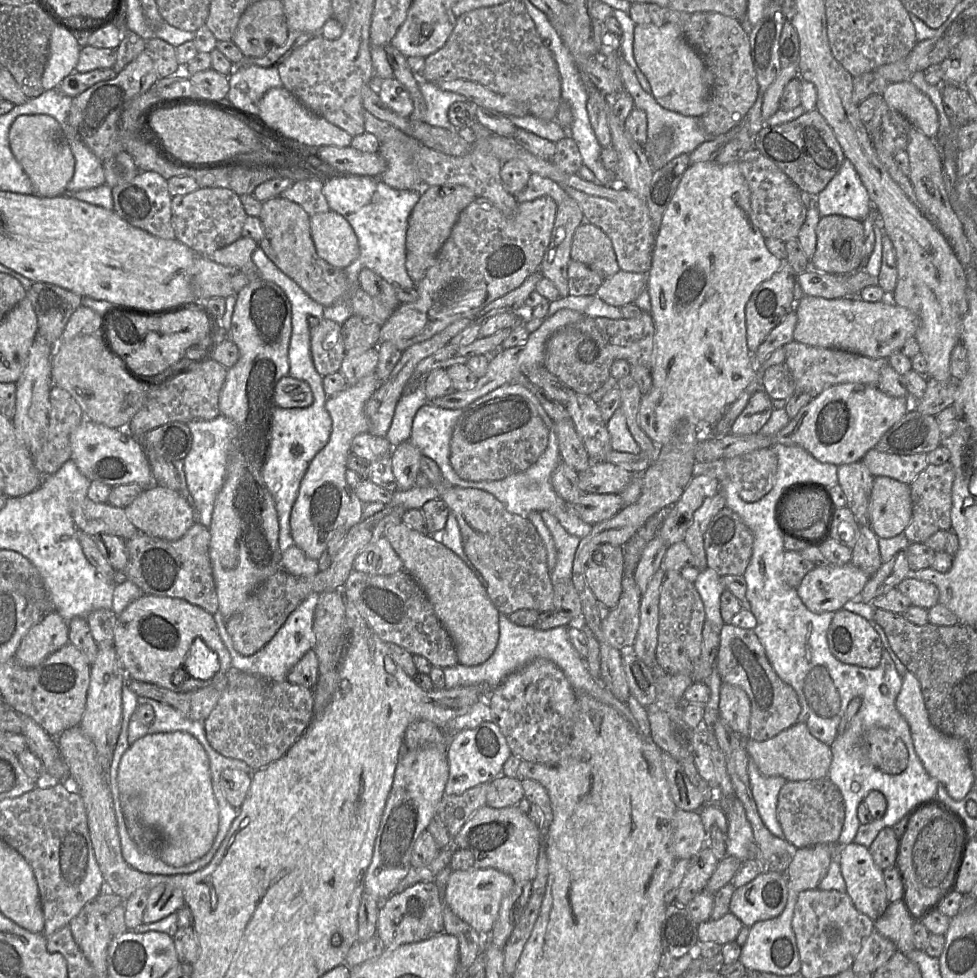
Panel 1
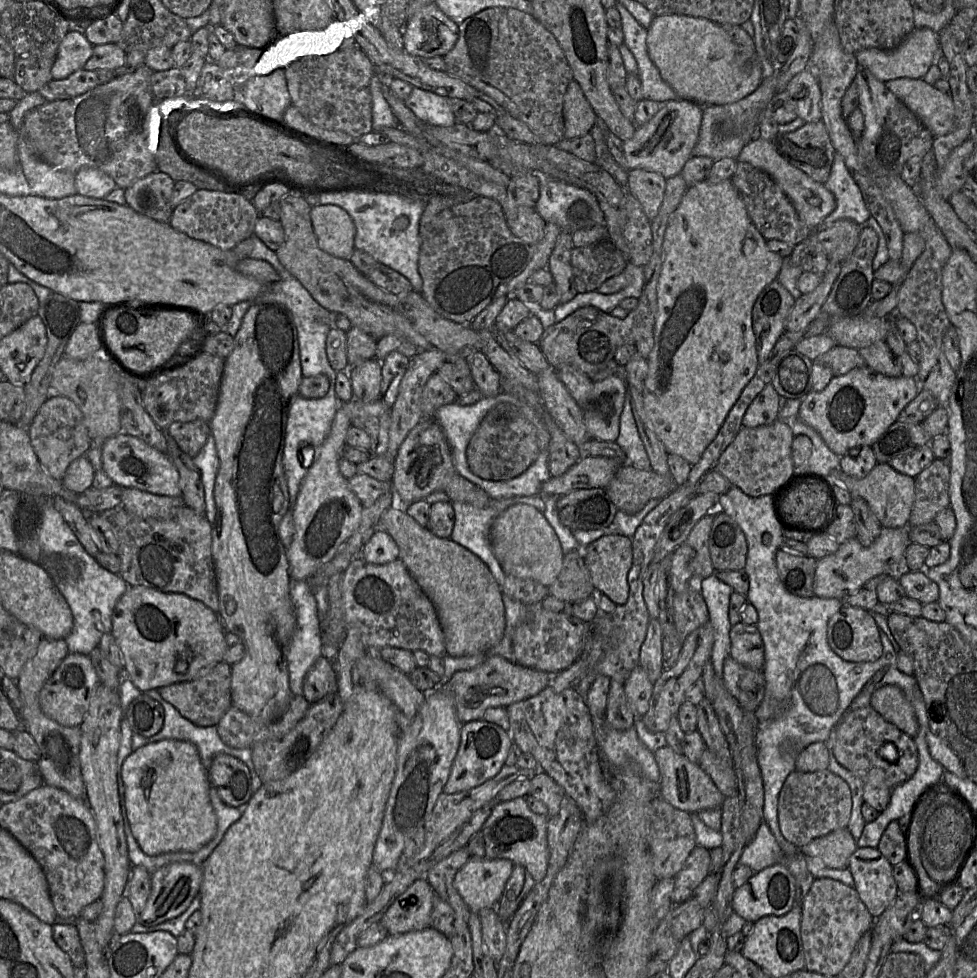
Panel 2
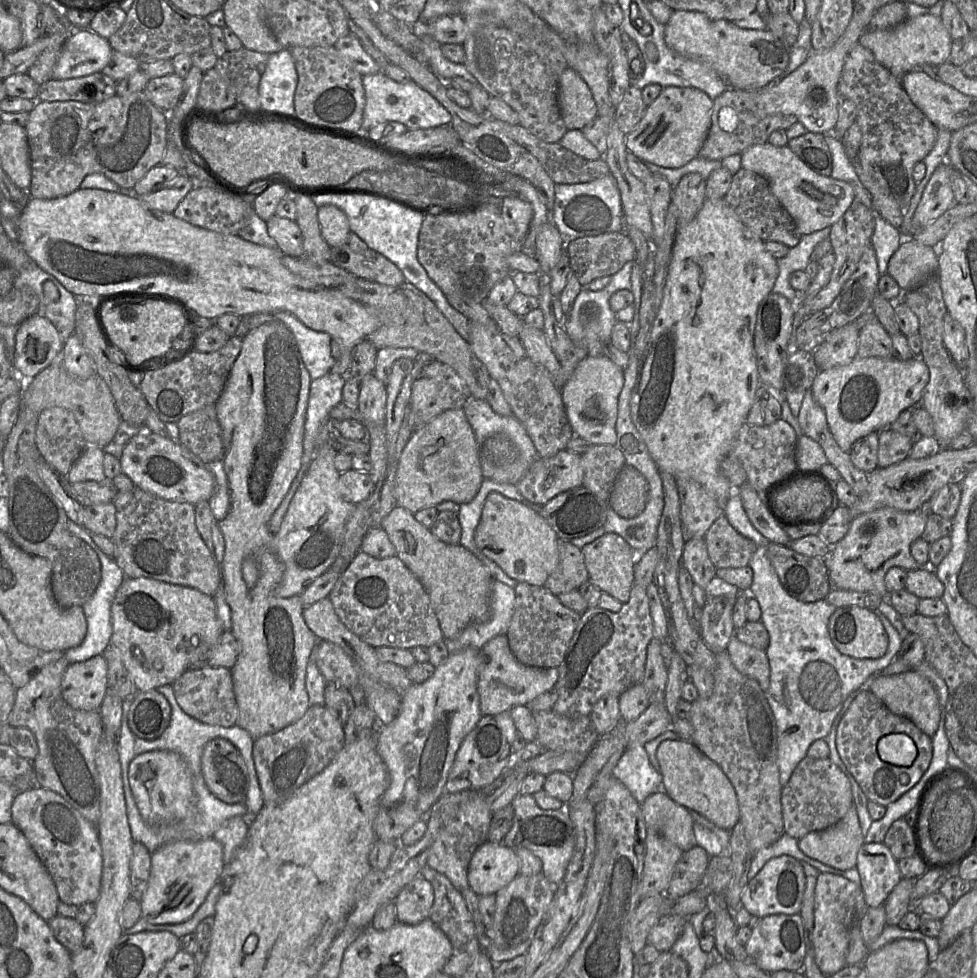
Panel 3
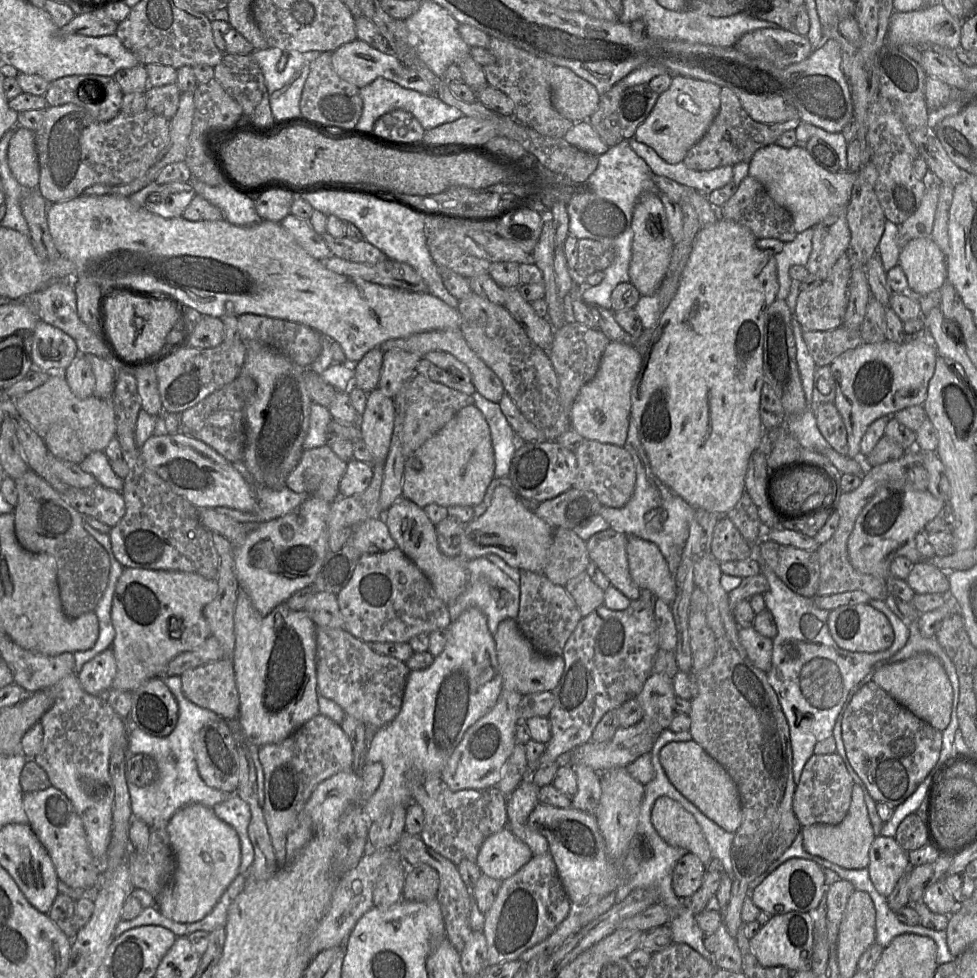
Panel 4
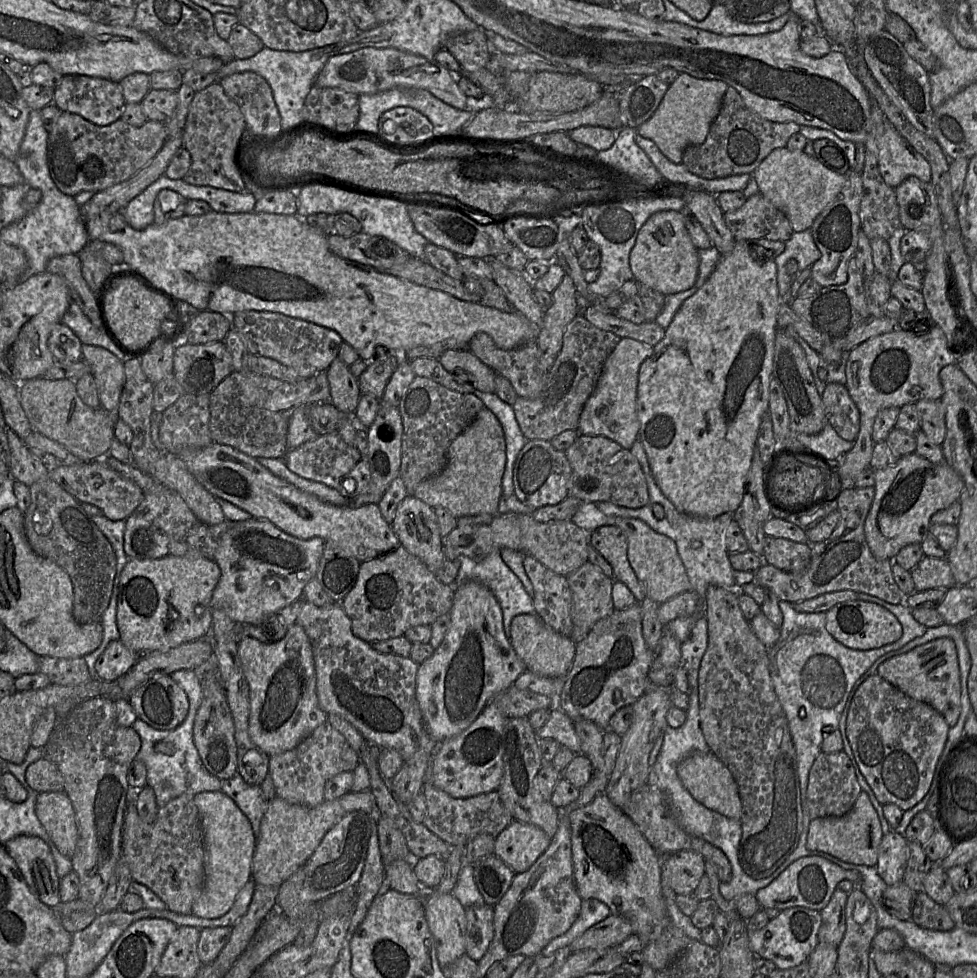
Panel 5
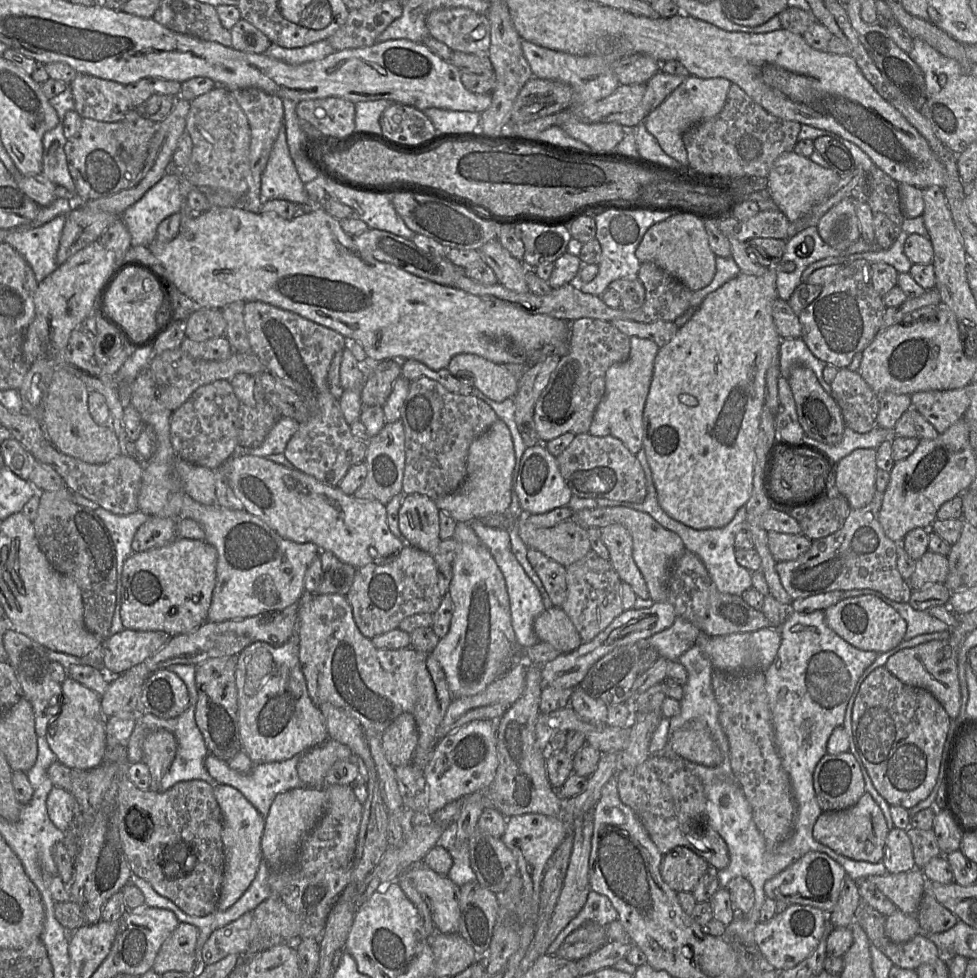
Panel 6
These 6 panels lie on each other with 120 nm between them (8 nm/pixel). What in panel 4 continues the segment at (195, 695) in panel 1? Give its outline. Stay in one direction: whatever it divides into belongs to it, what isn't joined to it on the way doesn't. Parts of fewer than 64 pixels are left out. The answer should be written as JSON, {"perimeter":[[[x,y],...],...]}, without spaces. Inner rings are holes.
{"perimeter":[[[231,659],[188,669],[180,678],[182,692],[189,701],[225,720],[238,719],[239,694]]]}

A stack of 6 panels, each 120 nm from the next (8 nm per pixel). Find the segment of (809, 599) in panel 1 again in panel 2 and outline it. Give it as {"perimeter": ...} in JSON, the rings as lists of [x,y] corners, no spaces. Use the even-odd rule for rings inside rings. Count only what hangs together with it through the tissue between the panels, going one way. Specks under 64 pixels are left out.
{"perimeter":[[[882,528],[880,536],[869,547],[864,547],[856,537],[852,538],[842,543],[836,553],[818,560],[813,586],[815,596],[844,600],[881,574],[899,580],[910,572],[906,559],[906,550],[911,544],[910,528]]]}

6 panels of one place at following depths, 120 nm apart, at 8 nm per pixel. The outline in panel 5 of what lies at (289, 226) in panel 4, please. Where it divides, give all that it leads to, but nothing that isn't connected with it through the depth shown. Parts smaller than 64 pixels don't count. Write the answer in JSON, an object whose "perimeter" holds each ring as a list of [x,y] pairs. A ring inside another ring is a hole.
{"perimeter":[[[364,232],[351,236],[335,233],[327,236],[329,249],[342,259],[369,265],[377,270],[386,270],[406,262],[411,256],[392,241]]]}

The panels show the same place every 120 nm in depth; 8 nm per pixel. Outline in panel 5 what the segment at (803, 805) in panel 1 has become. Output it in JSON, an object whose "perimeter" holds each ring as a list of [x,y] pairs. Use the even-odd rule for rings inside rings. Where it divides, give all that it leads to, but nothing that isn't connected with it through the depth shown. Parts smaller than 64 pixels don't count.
{"perimeter":[[[821,752],[809,772],[804,799],[805,807],[812,820],[823,817],[841,817],[852,809],[861,791],[855,769],[845,752]]]}

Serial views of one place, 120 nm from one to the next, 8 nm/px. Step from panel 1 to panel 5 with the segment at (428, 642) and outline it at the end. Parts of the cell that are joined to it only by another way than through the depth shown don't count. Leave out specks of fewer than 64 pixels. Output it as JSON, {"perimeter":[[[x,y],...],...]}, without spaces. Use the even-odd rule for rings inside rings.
{"perimeter":[[[403,546],[360,564],[353,588],[340,604],[351,620],[353,634],[371,643],[403,636],[411,627],[432,625],[440,616],[450,613],[454,588],[442,584],[437,575]]]}

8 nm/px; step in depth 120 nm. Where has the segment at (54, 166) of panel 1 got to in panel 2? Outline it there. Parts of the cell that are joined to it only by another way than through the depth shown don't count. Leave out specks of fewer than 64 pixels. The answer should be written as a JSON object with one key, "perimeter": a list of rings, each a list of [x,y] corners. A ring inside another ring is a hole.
{"perimeter":[[[20,137],[18,141],[18,155],[22,171],[33,195],[44,198],[61,198],[77,194],[76,174],[58,170],[38,158],[23,137]]]}

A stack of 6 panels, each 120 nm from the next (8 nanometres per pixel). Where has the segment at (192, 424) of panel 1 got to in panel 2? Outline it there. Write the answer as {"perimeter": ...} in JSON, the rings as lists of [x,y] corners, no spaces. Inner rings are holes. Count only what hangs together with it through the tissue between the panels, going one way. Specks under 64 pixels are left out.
{"perimeter":[[[212,434],[208,437],[201,451],[193,458],[199,469],[205,494],[205,517],[212,524],[216,517],[214,496],[215,480],[219,469],[219,458]]]}

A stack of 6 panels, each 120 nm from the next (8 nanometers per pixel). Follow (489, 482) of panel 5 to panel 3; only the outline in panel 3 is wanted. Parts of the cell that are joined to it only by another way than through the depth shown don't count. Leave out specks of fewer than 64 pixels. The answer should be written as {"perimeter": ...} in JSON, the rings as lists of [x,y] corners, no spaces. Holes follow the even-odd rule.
{"perimeter":[[[463,408],[447,410],[415,430],[398,463],[395,488],[398,506],[413,514],[444,502],[471,502],[484,480],[480,447]]]}

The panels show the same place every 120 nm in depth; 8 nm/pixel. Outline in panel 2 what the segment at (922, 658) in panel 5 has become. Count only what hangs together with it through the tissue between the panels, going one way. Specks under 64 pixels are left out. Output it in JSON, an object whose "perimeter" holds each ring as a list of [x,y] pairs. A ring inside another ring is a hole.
{"perimeter":[[[884,685],[874,691],[870,705],[885,720],[914,737],[919,731],[919,723],[910,701],[895,685]]]}

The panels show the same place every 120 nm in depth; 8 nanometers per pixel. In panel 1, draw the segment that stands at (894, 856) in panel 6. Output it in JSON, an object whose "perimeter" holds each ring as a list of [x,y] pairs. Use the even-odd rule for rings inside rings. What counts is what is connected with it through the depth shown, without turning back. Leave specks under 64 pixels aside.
{"perimeter":[[[855,843],[840,847],[836,860],[845,882],[845,892],[854,907],[871,920],[877,920],[889,904],[881,870],[869,849]]]}

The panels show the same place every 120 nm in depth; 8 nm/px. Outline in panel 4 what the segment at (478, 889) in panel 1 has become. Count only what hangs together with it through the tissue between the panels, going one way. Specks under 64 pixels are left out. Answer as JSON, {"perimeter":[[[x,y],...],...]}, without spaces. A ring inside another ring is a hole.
{"perimeter":[[[506,826],[483,842],[475,862],[482,874],[502,882],[517,873],[532,857],[530,848]]]}

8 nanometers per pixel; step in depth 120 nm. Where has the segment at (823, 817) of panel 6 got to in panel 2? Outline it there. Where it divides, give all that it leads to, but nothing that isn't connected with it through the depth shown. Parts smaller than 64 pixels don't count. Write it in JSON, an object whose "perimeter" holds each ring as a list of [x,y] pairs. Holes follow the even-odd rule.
{"perimeter":[[[843,828],[812,840],[800,852],[804,856],[821,860],[827,867],[845,869],[857,848],[857,840],[847,828]]]}

